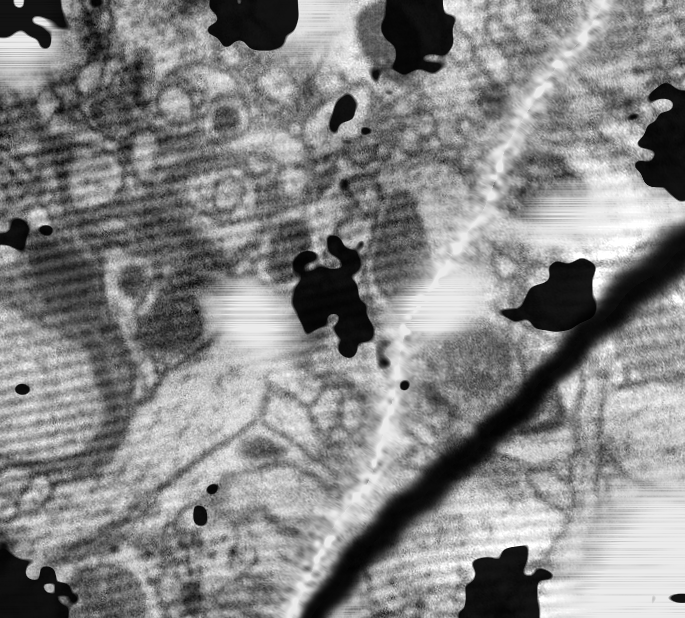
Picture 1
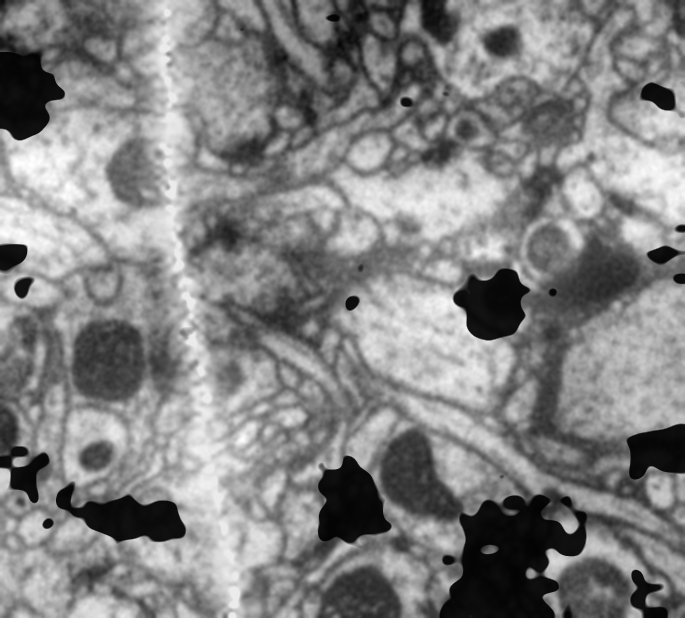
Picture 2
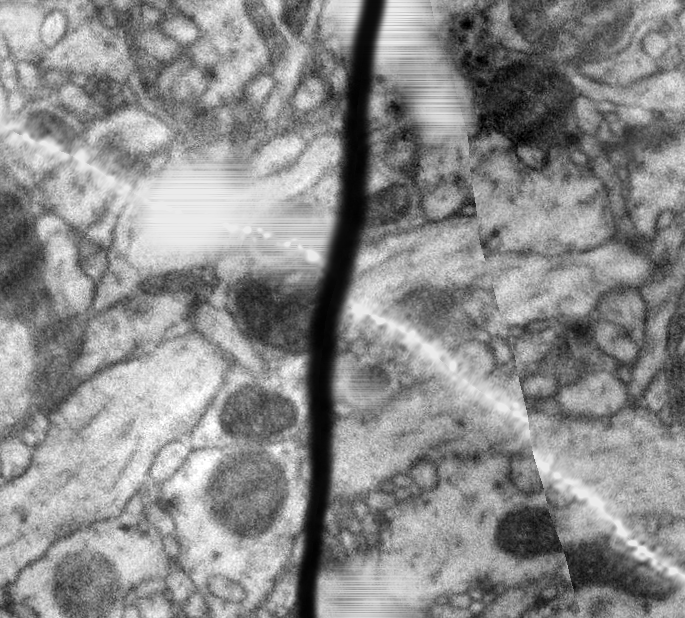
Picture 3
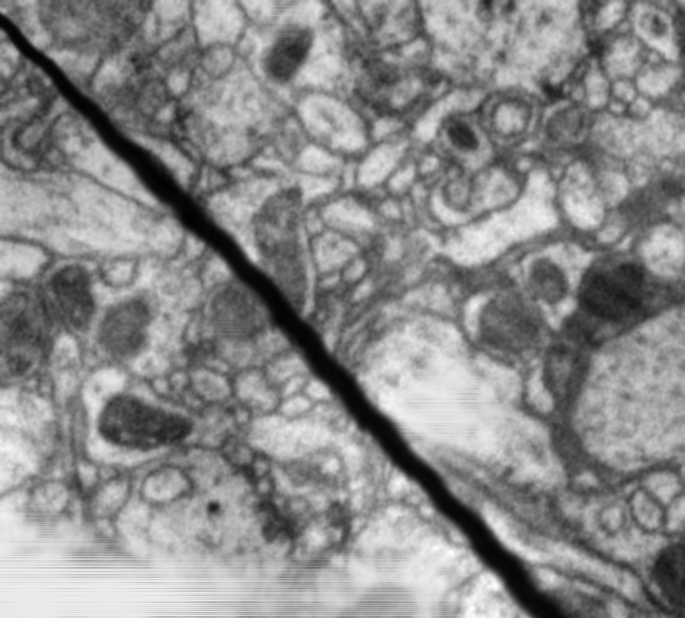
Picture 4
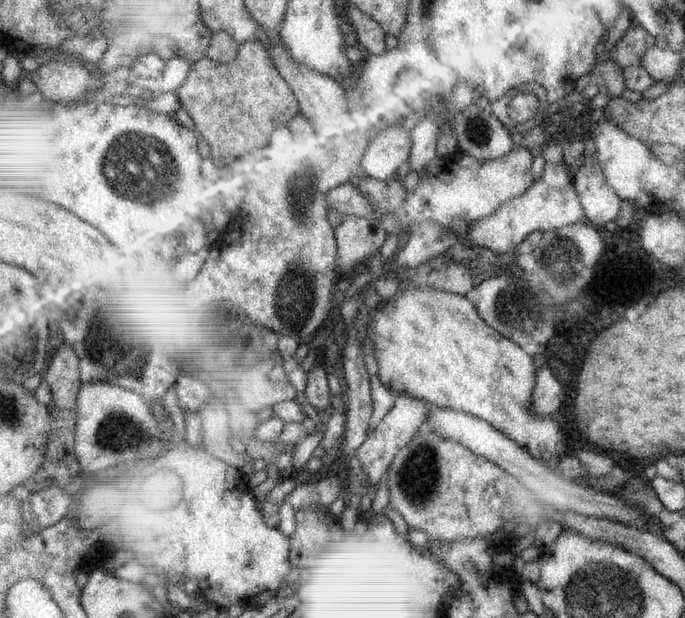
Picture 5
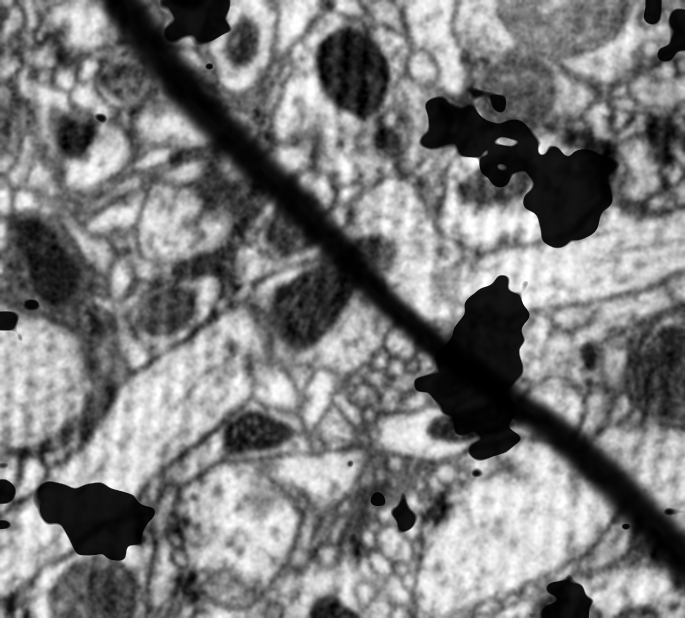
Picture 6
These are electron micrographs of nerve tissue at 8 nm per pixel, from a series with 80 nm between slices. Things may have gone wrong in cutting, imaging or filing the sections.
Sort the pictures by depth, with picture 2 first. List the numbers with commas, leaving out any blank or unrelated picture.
2, 5, 4, 1, 6, 3

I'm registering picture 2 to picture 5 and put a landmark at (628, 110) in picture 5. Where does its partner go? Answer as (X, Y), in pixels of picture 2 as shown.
(618, 103)

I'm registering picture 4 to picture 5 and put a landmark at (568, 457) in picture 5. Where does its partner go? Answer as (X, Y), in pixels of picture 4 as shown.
(543, 477)

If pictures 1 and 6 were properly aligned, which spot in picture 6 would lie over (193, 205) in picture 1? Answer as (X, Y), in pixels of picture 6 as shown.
(209, 175)

